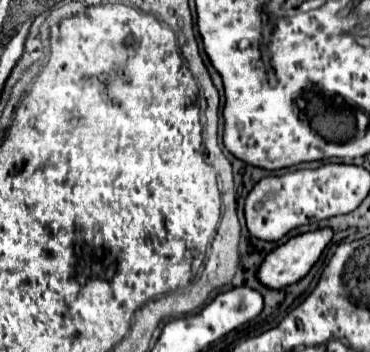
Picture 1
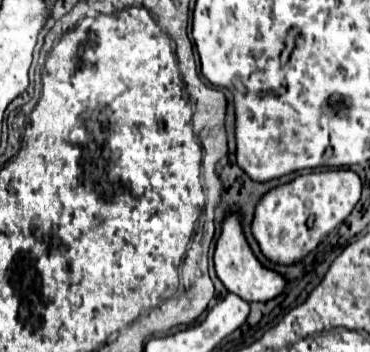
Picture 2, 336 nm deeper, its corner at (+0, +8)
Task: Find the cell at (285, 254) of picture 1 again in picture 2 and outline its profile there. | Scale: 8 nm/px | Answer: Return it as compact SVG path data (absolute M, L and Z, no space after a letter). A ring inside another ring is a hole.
M231 206L227 216L223 218L223 226L221 226L221 236L217 240L215 246L215 270L219 280L225 284L225 288L233 294L237 294L239 298L247 300L247 302L267 302L273 300L283 288L285 288L285 278L279 276L273 270L267 270L265 266L259 264L259 260L253 256L243 228L241 228L241 210L237 206Z

